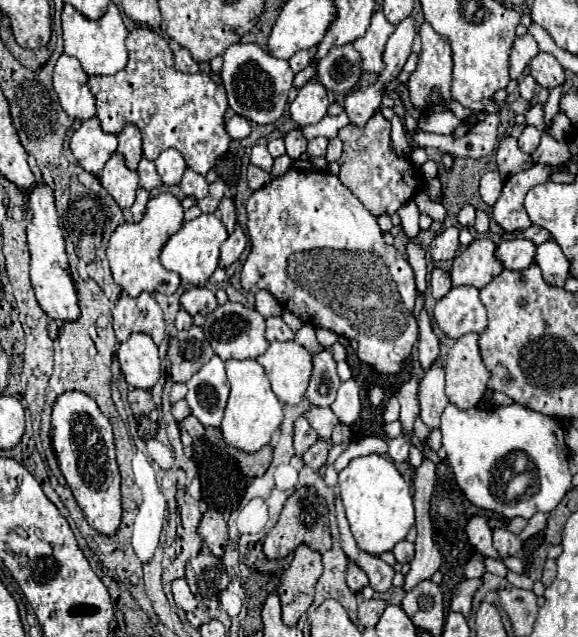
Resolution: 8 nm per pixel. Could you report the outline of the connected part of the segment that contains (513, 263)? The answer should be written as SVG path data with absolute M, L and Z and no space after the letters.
M510 239L510 241L502 241L496 249L498 259L504 263L506 269L514 269L514 271L522 271L528 269L534 263L534 255L536 255L536 245L528 239Z

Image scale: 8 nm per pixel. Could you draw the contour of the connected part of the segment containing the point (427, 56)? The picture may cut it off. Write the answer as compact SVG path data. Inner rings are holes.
M422 23L420 37L422 37L422 51L418 55L418 65L416 65L414 73L410 75L410 79L406 83L408 93L410 93L410 103L420 113L444 111L444 109L448 109L446 103L452 101L452 95L450 95L450 85L452 85L452 49L450 49L448 39L444 35L436 33L430 23ZM432 91L438 91L438 97L440 97L438 103L428 103L428 97L430 97Z

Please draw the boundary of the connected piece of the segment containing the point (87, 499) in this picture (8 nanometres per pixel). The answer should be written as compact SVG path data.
M80 391L62 393L52 411L52 445L60 471L66 477L86 521L104 535L114 535L120 527L120 473L114 455L114 437L108 419L100 413L96 401Z

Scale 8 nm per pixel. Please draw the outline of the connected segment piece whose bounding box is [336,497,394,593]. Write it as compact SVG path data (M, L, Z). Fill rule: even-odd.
M336 497L336 519L338 519L338 527L340 527L340 543L342 543L342 549L348 555L348 559L352 559L354 563L358 563L364 569L364 573L370 579L370 587L374 591L378 591L378 593L388 591L392 587L394 569L388 563L384 563L382 559L358 549L358 543L350 533L350 525L344 515L344 507L342 507L340 497Z

